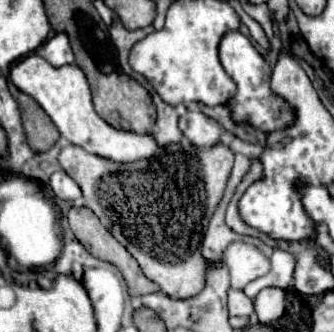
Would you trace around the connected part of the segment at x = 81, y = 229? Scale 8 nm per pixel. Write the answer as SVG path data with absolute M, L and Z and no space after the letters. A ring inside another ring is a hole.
M73 207L73 209L69 211L69 225L71 225L71 231L77 235L77 239L85 245L85 249L87 249L91 255L95 255L95 257L99 257L99 259L103 259L103 261L109 261L109 263L113 263L113 265L119 267L119 271L123 273L123 277L125 277L125 281L127 281L127 287L129 287L131 297L141 297L141 295L159 291L159 285L153 283L153 281L149 281L149 279L141 273L141 267L137 265L137 261L133 261L133 255L101 225L99 217L97 217L91 209L87 209L87 207Z

